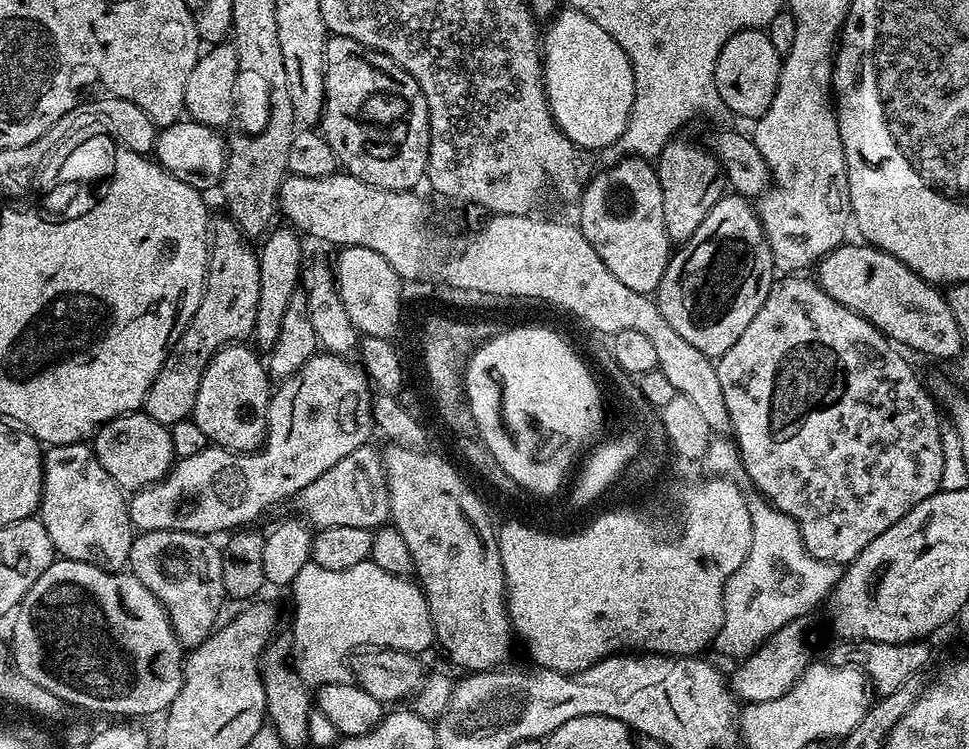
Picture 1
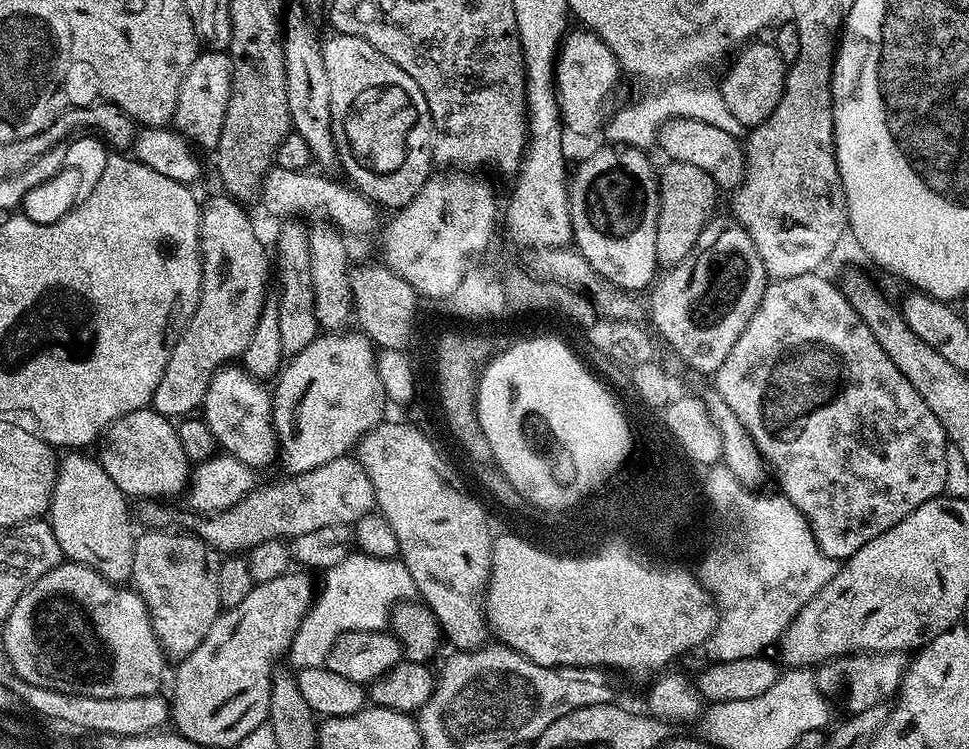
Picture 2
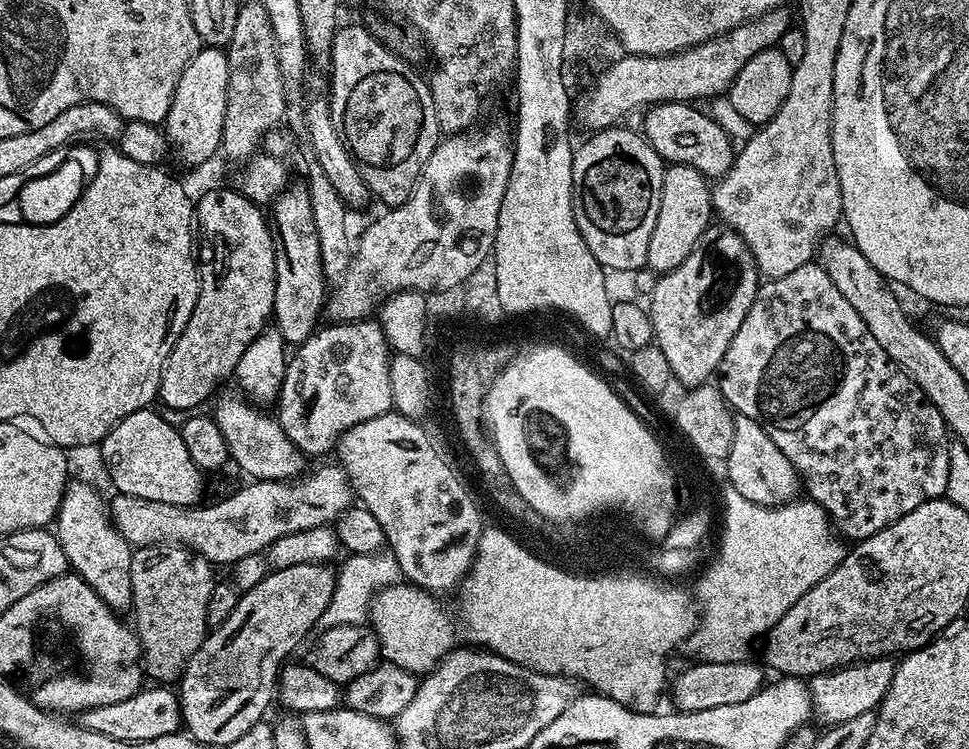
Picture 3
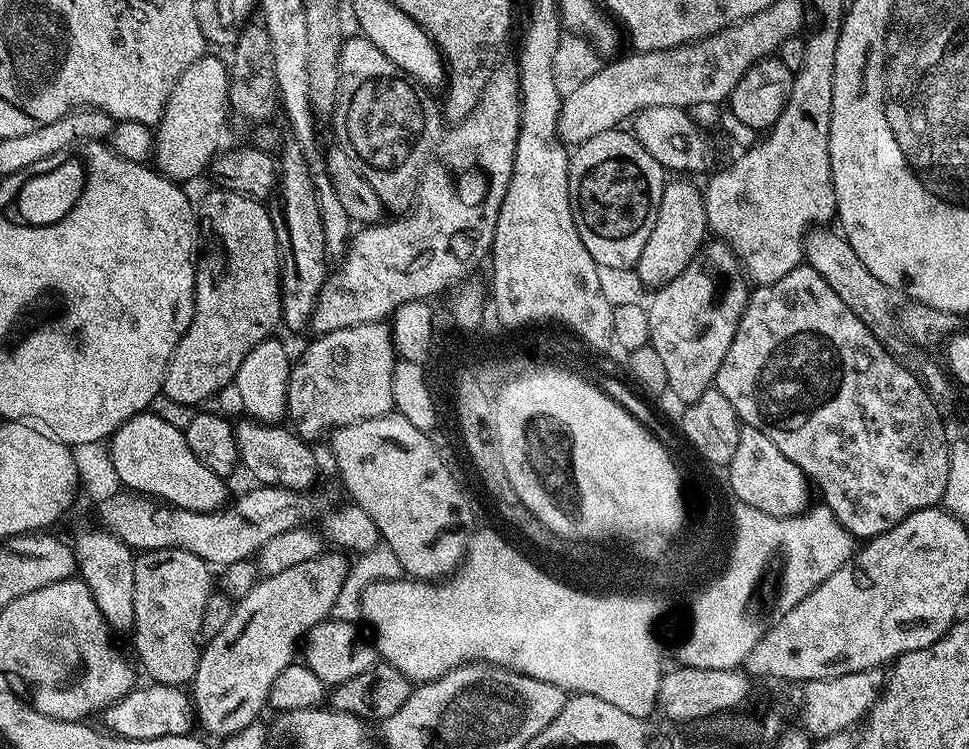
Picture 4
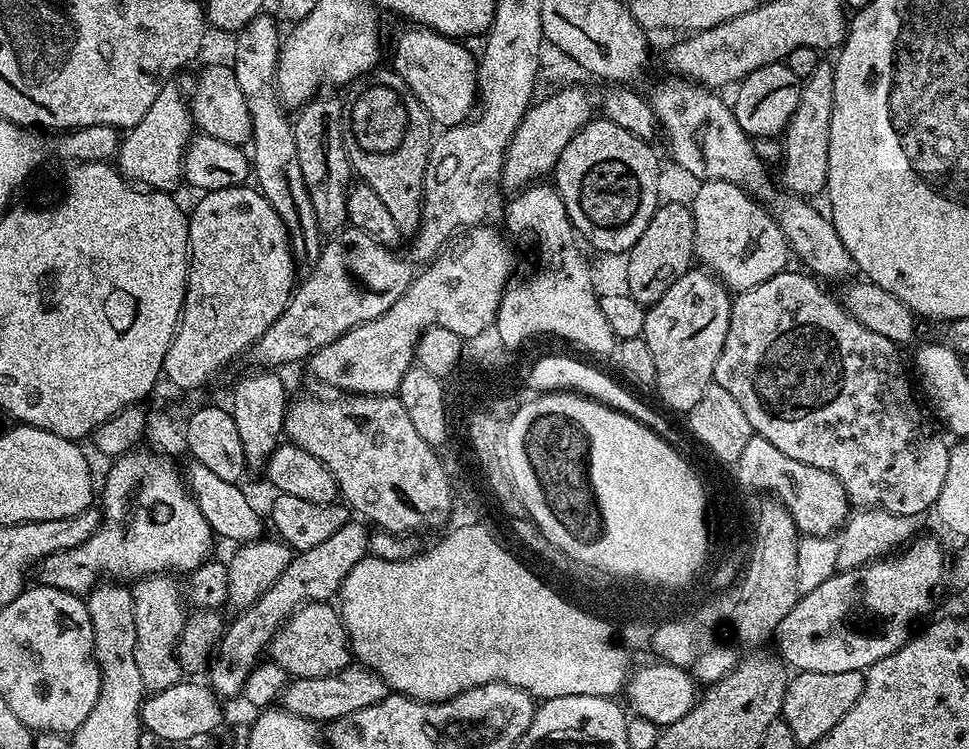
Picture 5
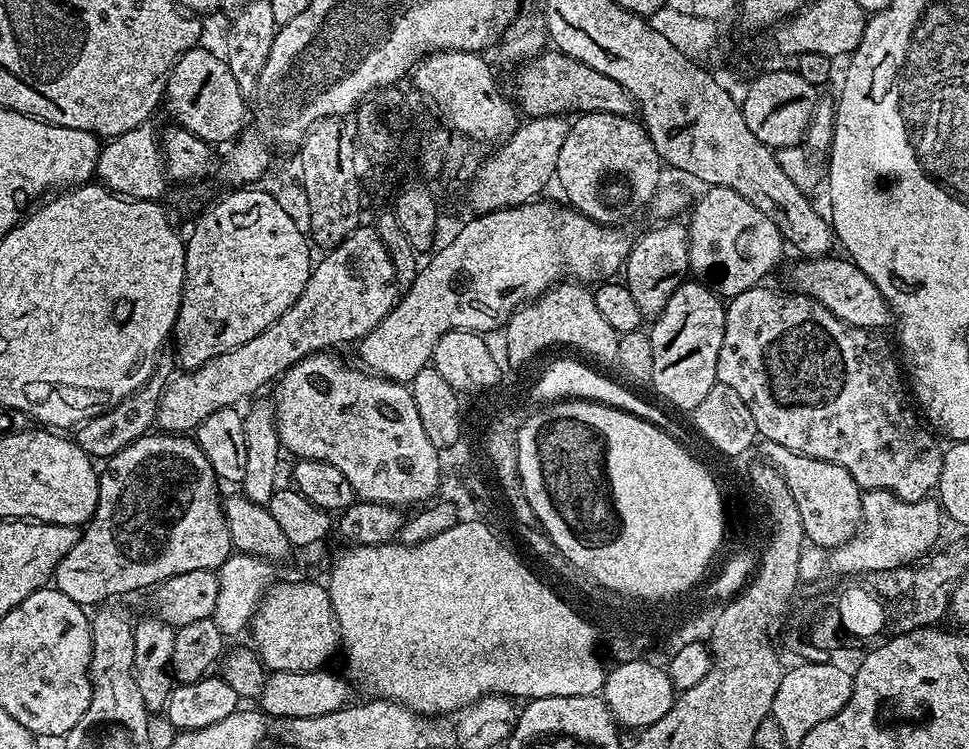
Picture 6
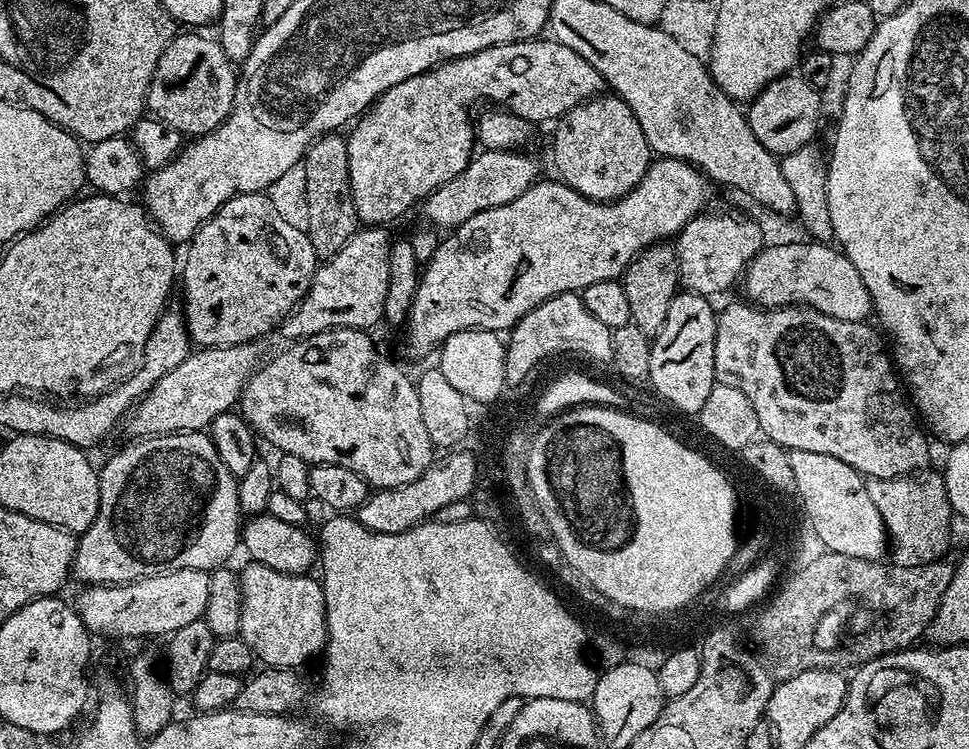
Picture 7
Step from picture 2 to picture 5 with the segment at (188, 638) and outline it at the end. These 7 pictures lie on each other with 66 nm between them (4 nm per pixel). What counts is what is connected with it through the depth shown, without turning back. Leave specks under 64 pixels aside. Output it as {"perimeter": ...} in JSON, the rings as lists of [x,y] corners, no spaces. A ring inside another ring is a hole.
{"perimeter":[[[157,574],[154,576],[143,577],[131,585],[132,597],[134,598],[134,630],[136,631],[136,641],[134,642],[134,662],[138,662],[138,674],[142,674],[142,682],[144,683],[145,689],[152,694],[162,690],[167,690],[170,686],[174,686],[182,680],[182,669],[180,666],[178,649],[180,647],[180,635],[182,634],[182,630],[186,623],[186,611],[184,612],[184,600],[186,604],[186,596],[185,593],[184,596],[180,593],[180,584],[175,579],[179,580],[172,574]]]}

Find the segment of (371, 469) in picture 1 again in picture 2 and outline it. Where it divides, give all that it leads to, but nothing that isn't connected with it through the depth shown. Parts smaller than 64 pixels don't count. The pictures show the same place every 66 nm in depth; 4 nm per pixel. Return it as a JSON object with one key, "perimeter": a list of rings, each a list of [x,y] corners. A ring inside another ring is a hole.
{"perimeter":[[[351,455],[339,456],[309,472],[292,474],[286,479],[288,480],[280,484],[258,486],[249,492],[246,499],[239,500],[232,508],[203,517],[196,529],[197,536],[219,553],[242,554],[256,545],[261,545],[262,542],[310,534],[310,530],[322,530],[322,526],[352,526],[376,508],[376,495],[370,478],[359,459]]]}

